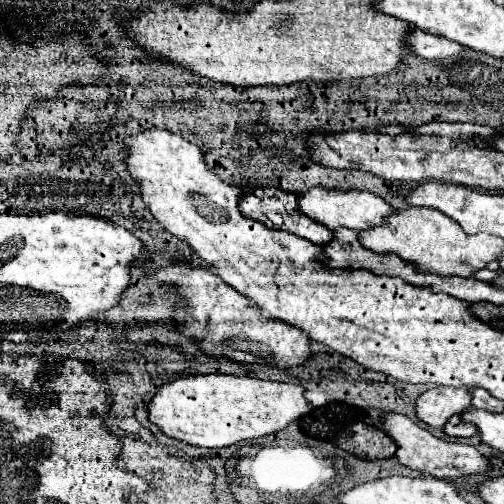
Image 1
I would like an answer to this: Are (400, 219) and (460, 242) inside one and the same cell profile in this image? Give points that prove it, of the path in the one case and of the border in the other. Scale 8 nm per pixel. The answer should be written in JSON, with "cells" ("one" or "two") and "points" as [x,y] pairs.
{"cells":"one","points":[[443,236]]}

